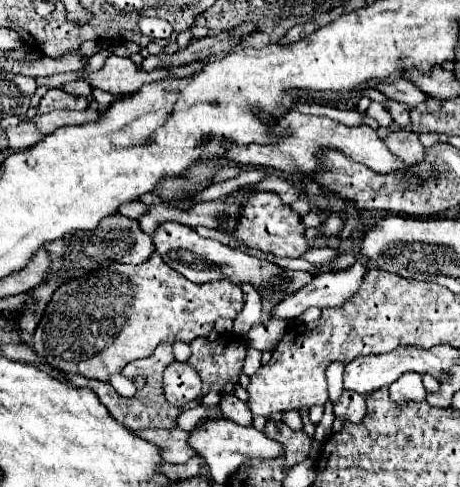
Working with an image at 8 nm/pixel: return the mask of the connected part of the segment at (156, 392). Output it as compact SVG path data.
M161 343L157 346L157 350L153 352L153 356L145 358L145 360L135 360L129 364L129 376L143 376L145 378L145 386L133 396L133 398L123 398L119 396L109 382L103 382L103 380L87 380L83 376L71 376L71 384L77 386L77 388L89 388L93 390L101 404L109 410L109 414L125 424L127 428L131 430L139 430L139 428L165 428L165 430L171 430L171 428L177 428L177 416L179 416L179 408L177 406L171 406L165 396L163 396L163 374L164 370L175 361L173 355L173 346L169 343Z

